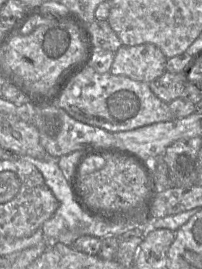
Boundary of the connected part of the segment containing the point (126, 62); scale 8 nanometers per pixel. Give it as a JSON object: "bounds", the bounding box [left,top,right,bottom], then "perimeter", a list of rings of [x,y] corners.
{"bounds":[110,44,166,83],"perimeter":[[[154,44],[121,45],[114,52],[110,73],[150,83],[166,71],[166,61],[165,55]]]}

